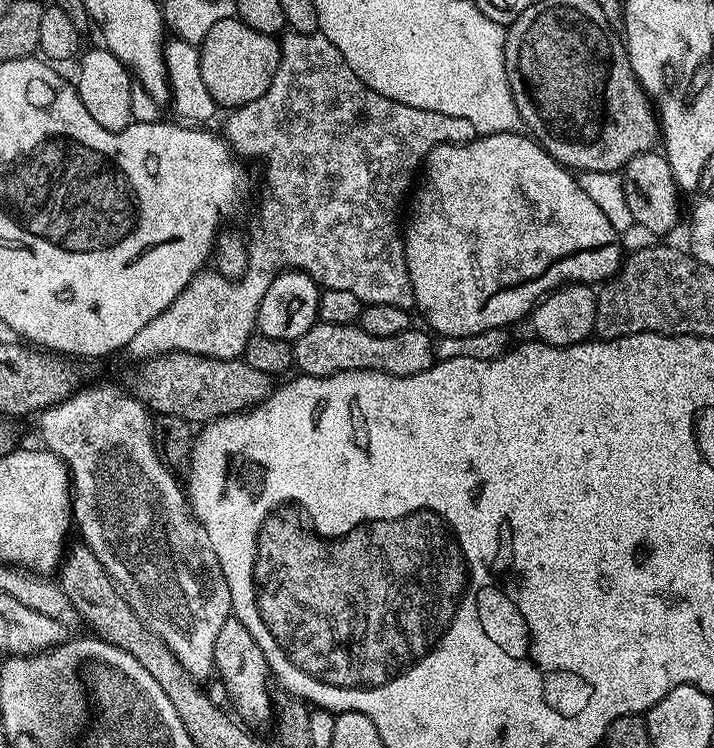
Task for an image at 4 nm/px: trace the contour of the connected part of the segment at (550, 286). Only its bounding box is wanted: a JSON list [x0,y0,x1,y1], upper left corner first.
[402,132,618,336]

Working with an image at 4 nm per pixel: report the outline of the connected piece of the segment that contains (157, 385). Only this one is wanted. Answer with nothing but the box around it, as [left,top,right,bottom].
[130,352,274,426]

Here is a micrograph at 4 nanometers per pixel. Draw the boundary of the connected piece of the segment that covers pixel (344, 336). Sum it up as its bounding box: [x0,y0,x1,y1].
[292,322,434,376]

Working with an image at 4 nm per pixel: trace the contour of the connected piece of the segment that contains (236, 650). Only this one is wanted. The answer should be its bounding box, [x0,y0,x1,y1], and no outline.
[214,618,274,726]

